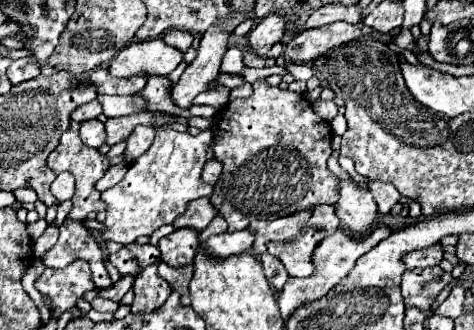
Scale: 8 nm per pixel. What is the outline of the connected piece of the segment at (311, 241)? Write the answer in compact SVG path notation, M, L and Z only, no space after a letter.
M314 206L308 226L300 230L300 234L288 242L270 242L268 252L282 260L284 268L290 276L304 278L314 272L312 254L316 246L328 236L334 234L340 226L340 218L334 206Z

